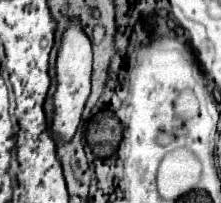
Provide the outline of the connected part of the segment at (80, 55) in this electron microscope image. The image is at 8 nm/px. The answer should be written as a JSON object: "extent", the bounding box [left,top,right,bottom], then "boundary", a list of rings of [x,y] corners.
{"extent":[52,20,92,140],"boundary":[[[70,20],[70,28],[66,30],[62,38],[62,46],[56,60],[56,76],[58,76],[58,90],[54,96],[54,122],[52,130],[56,134],[62,134],[64,140],[70,140],[80,124],[80,116],[84,110],[84,104],[90,96],[90,72],[92,72],[92,46],[88,36],[84,36],[80,24]]]}

